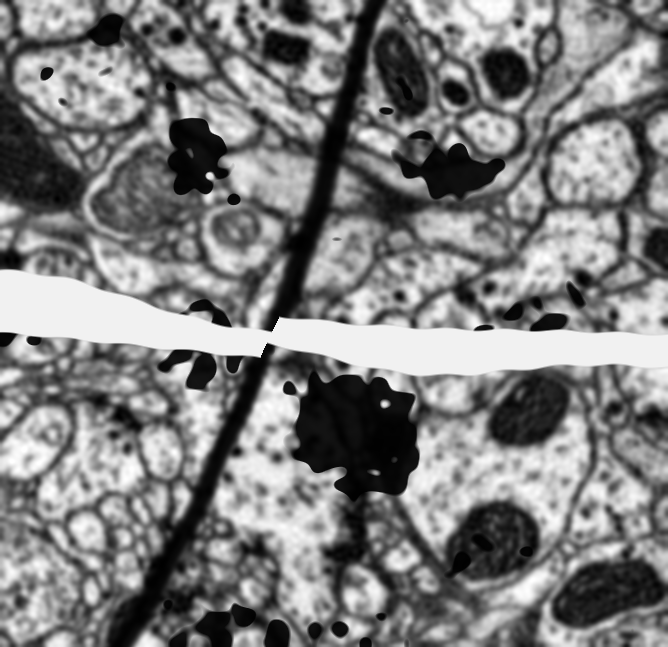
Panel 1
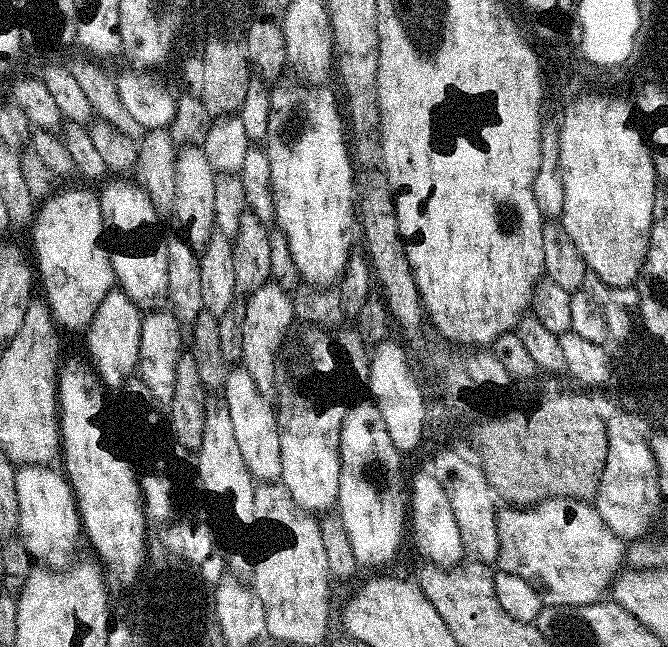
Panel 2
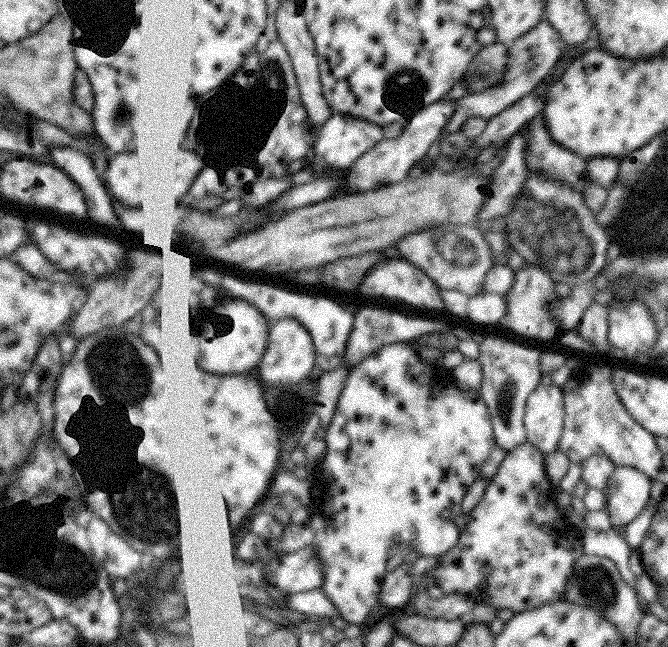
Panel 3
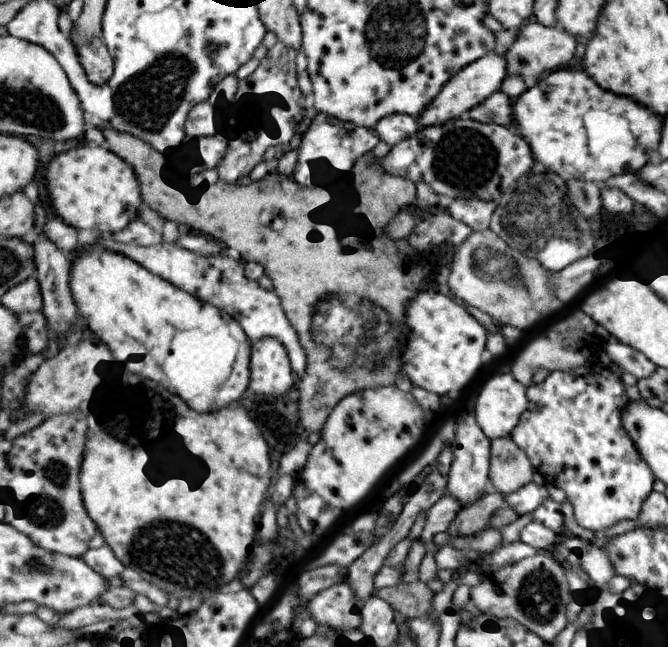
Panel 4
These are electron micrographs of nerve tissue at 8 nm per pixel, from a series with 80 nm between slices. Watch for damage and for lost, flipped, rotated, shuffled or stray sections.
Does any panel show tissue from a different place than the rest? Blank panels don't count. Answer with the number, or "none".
2

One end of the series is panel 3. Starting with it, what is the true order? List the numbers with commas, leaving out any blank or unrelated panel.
3, 1, 4

